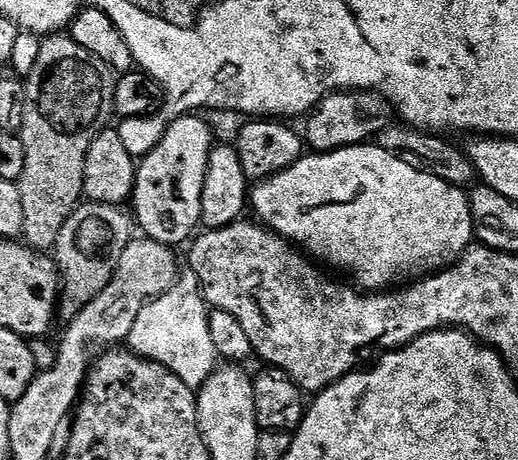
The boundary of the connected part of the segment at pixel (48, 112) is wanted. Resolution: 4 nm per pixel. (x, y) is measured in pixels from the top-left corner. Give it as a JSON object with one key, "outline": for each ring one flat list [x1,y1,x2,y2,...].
{"outline":[[49,34,41,39,42,50,38,63,24,80,26,102,19,130,20,141,26,154,22,174,18,181,22,194,22,240,29,248,44,254,55,246,58,232,66,224,73,211,82,203,84,196,84,171,86,154,98,138,98,134,114,120,114,86,118,76,102,58,94,58,74,42,68,34]]}

